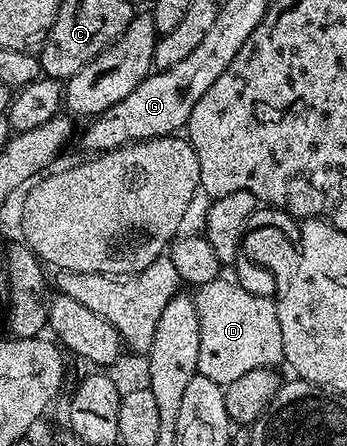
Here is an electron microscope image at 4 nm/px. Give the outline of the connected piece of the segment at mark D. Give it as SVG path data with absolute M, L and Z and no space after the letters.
M227 277L215 279L206 285L196 287L194 291L198 321L200 322L200 367L203 368L202 374L210 377L210 381L221 385L226 385L230 381L238 381L238 377L250 373L250 369L262 369L263 367L276 369L284 363L282 328L278 326L277 300L271 295L254 297L250 293L246 293L246 289L242 289L239 282L229 279Z

